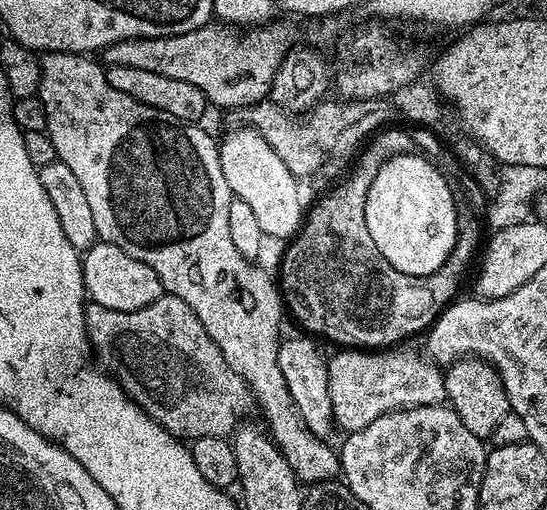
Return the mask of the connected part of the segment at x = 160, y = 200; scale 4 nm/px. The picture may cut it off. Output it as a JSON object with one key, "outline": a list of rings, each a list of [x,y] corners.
{"outline":[[[46,53],[40,59],[41,89],[39,97],[47,112],[47,124],[44,131],[48,134],[51,144],[55,144],[57,161],[67,164],[67,168],[71,168],[71,172],[75,172],[79,184],[83,188],[83,193],[87,195],[87,204],[91,208],[91,217],[95,220],[98,239],[115,244],[115,248],[123,248],[123,252],[127,252],[127,256],[135,256],[135,260],[143,260],[143,264],[147,264],[147,268],[151,268],[155,272],[155,276],[159,276],[162,291],[166,294],[179,296],[179,300],[183,300],[183,304],[187,304],[191,308],[191,312],[195,312],[195,316],[199,316],[199,324],[203,324],[203,328],[207,328],[207,336],[211,336],[211,340],[215,340],[215,344],[223,352],[225,359],[231,364],[231,368],[235,368],[237,375],[249,386],[249,391],[253,393],[256,409],[258,411],[261,409],[261,414],[265,417],[266,424],[269,425],[267,427],[269,437],[283,452],[287,464],[291,464],[298,482],[312,484],[336,479],[341,473],[341,460],[338,451],[334,447],[332,450],[326,439],[315,436],[315,432],[311,432],[311,428],[307,428],[303,416],[295,408],[291,392],[287,388],[287,380],[283,380],[283,372],[279,372],[279,350],[283,341],[283,335],[281,335],[283,299],[279,293],[278,283],[274,281],[269,272],[261,270],[253,260],[243,257],[239,248],[235,248],[234,242],[231,241],[227,208],[231,208],[231,200],[234,196],[231,188],[227,188],[227,180],[224,178],[223,168],[219,164],[218,139],[216,137],[213,139],[204,130],[204,125],[184,122],[175,116],[167,116],[167,112],[159,112],[159,108],[151,108],[147,104],[127,96],[127,92],[119,92],[119,88],[111,88],[105,75],[106,67],[100,61],[97,61],[98,63],[92,62],[91,59],[92,57],[83,54]]]}

